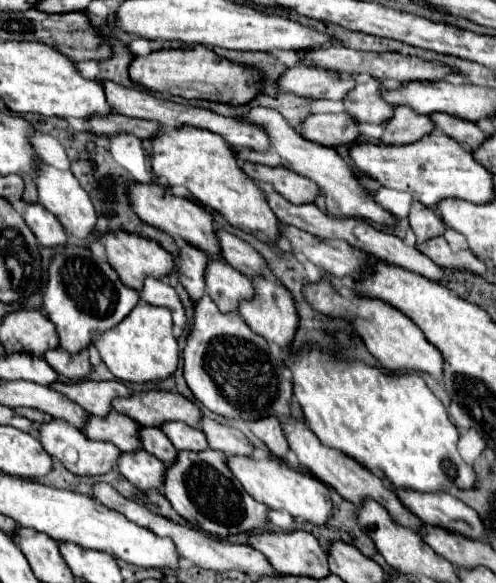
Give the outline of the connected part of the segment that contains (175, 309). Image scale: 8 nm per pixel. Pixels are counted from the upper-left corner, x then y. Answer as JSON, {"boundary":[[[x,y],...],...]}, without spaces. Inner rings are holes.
{"boundary":[[[148,276],[144,280],[144,286],[140,290],[140,298],[152,306],[166,306],[172,312],[174,324],[176,326],[184,326],[186,324],[186,312],[184,306],[176,294],[176,290],[172,286],[166,284],[166,280],[162,278],[152,278]]]}

